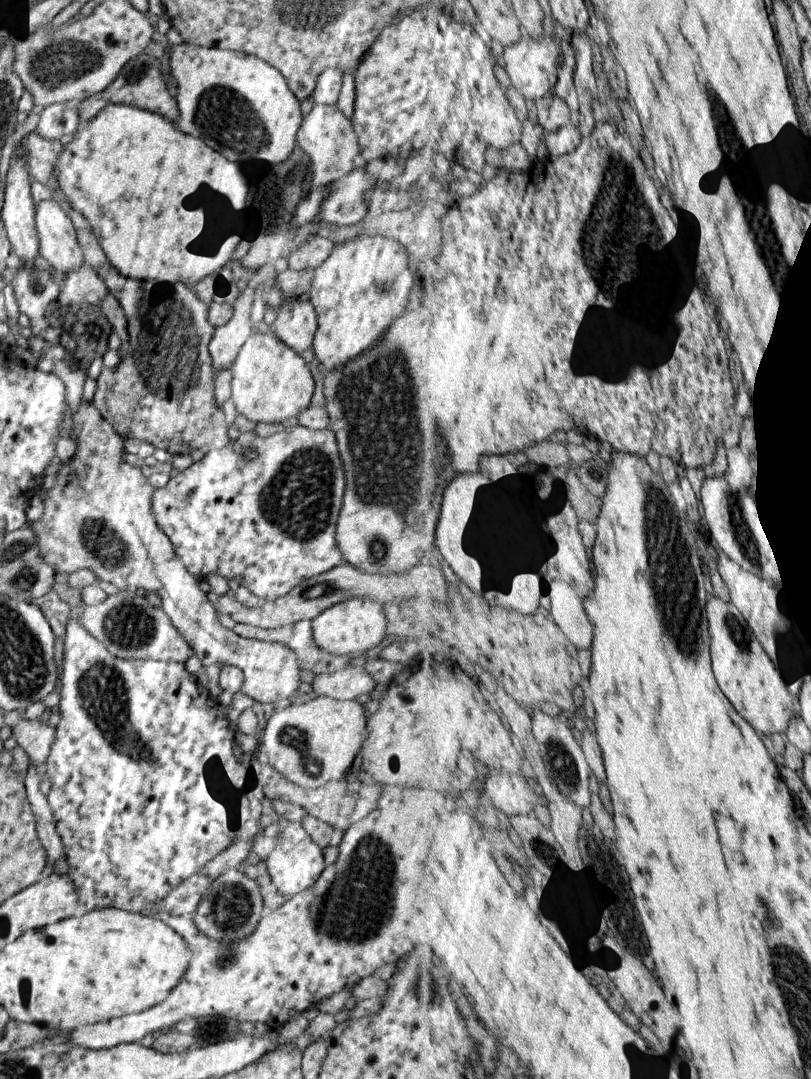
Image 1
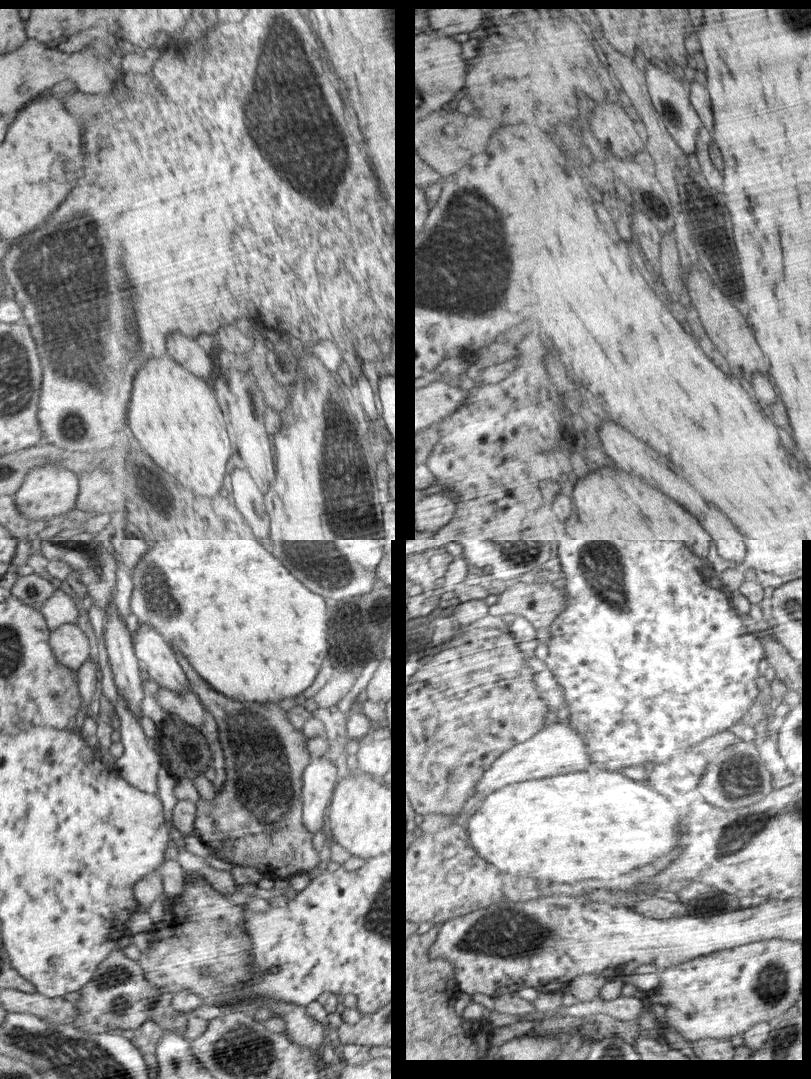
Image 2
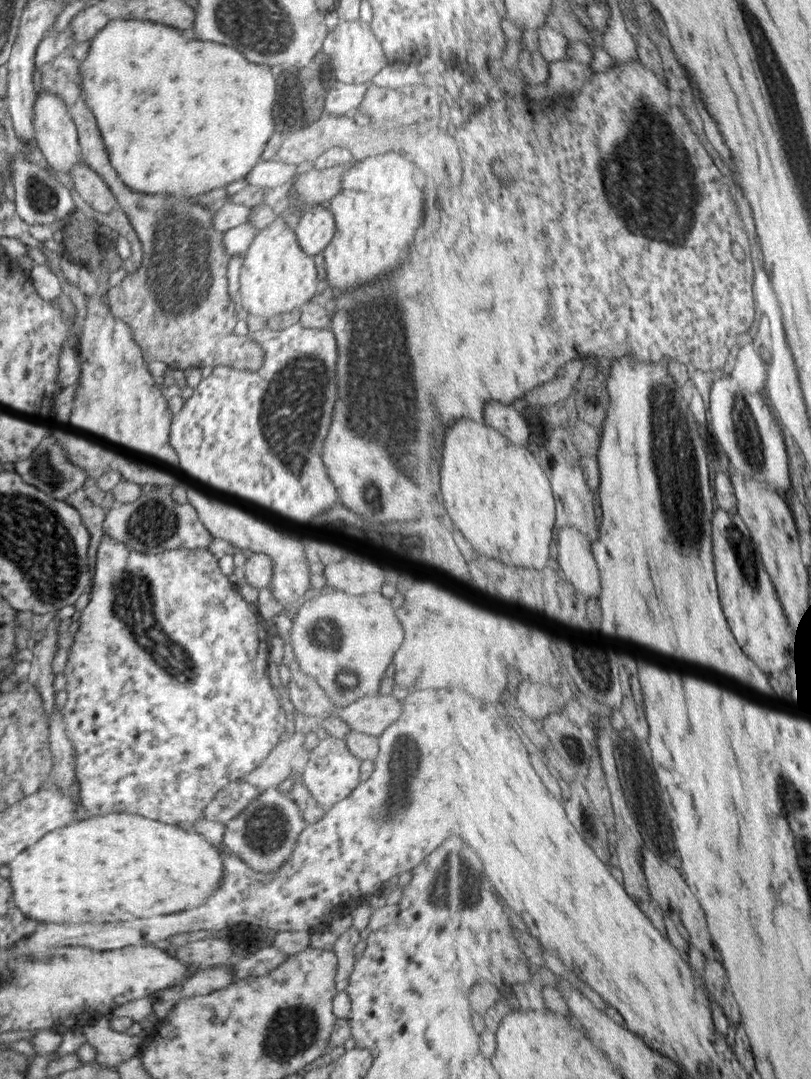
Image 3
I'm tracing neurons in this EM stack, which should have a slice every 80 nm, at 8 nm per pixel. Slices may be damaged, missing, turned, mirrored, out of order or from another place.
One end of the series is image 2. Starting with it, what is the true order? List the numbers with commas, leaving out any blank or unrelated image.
2, 1, 3

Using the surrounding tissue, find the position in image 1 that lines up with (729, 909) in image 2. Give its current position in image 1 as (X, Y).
(227, 1033)

